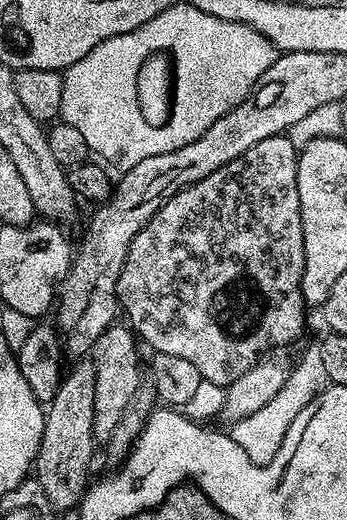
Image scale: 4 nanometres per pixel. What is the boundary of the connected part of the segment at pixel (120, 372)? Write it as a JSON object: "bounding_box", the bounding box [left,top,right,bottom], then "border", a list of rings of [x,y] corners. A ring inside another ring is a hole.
{"bounding_box":[91,325,143,444],"border":[[[114,325],[105,330],[95,341],[91,358],[95,367],[95,417],[93,421],[93,437],[98,444],[108,444],[111,433],[115,431],[121,416],[130,410],[133,394],[141,383],[143,363],[137,352],[139,339],[128,326]]]}

